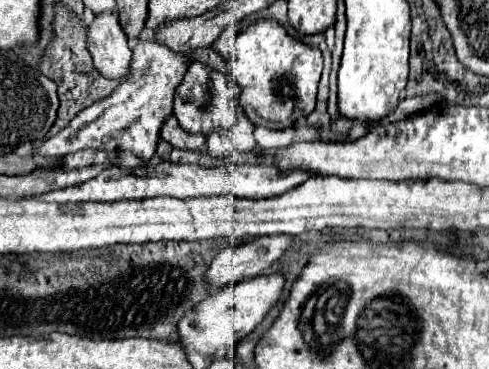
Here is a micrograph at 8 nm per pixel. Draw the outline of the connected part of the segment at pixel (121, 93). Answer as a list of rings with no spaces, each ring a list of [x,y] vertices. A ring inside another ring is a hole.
[[[155,40],[139,42],[133,48],[131,76],[123,80],[111,96],[95,102],[95,108],[91,106],[79,112],[69,122],[69,126],[65,126],[53,138],[45,140],[43,146],[35,150],[35,154],[51,156],[53,160],[57,160],[69,152],[97,148],[97,150],[131,150],[133,154],[139,154],[141,158],[153,158],[163,120],[169,114],[173,114],[175,88],[183,80],[183,74],[187,72],[189,64],[191,64],[189,54],[173,52],[171,48]]]

